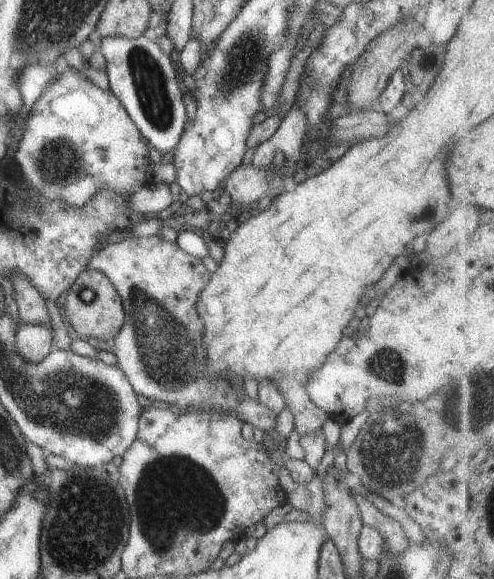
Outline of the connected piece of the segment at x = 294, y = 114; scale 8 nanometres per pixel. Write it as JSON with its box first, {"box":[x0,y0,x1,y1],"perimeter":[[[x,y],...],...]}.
{"box":[257,102,306,173],"perimeter":[[[293,102],[290,109],[280,119],[274,134],[257,146],[257,155],[271,157],[275,151],[281,151],[285,157],[283,169],[287,173],[293,173],[292,167],[299,159],[301,145],[306,142],[306,117],[297,102]]]}

